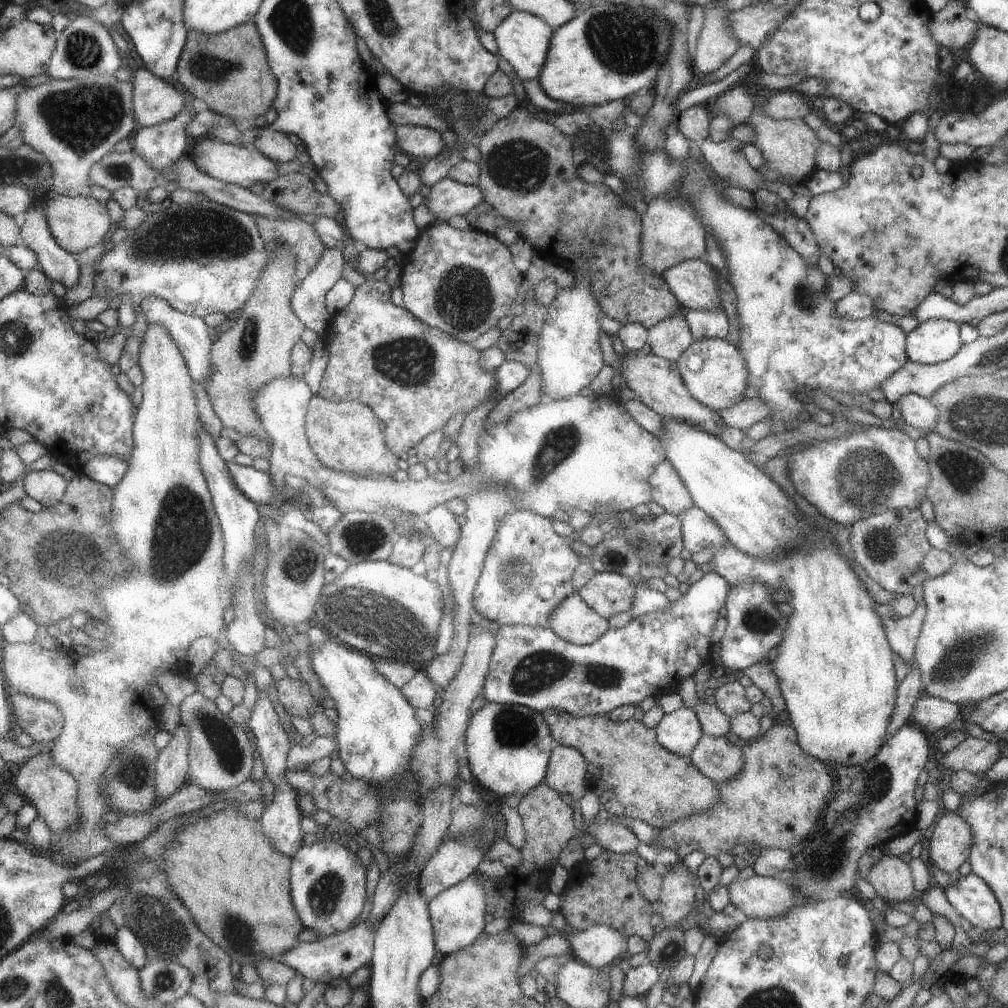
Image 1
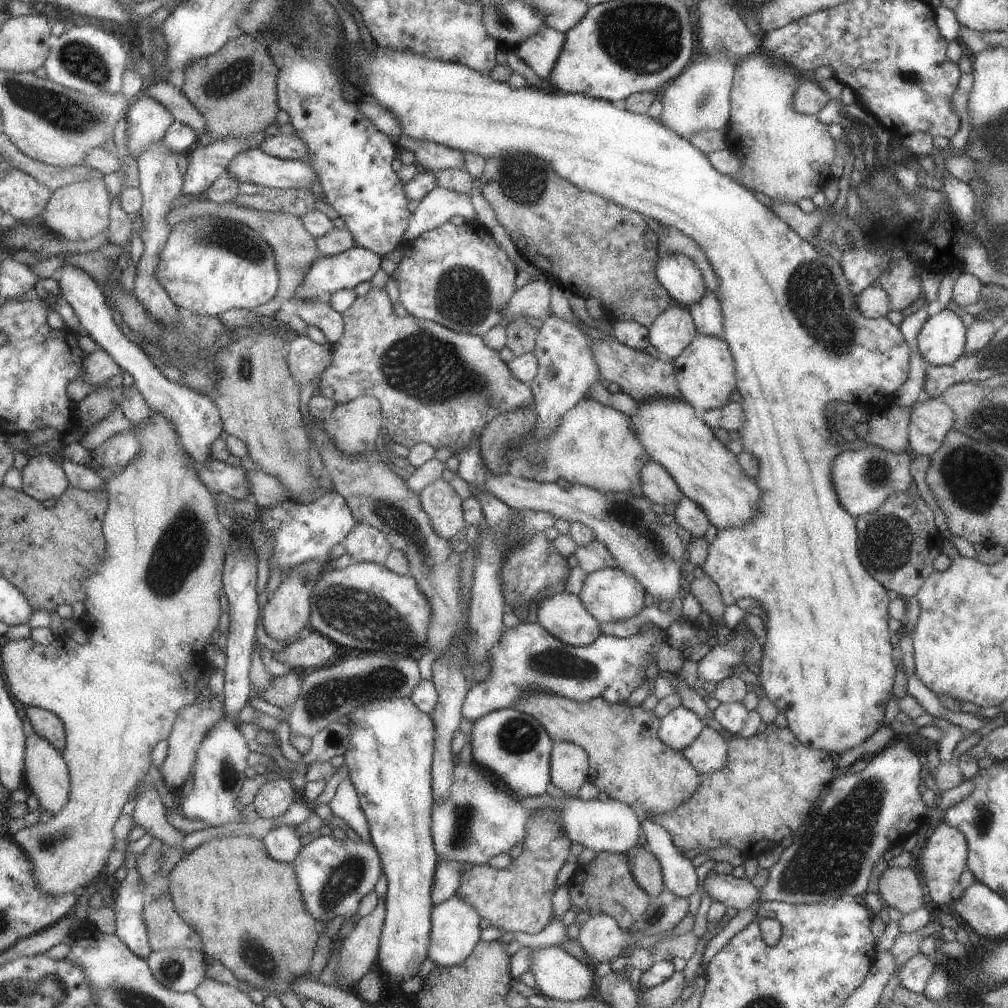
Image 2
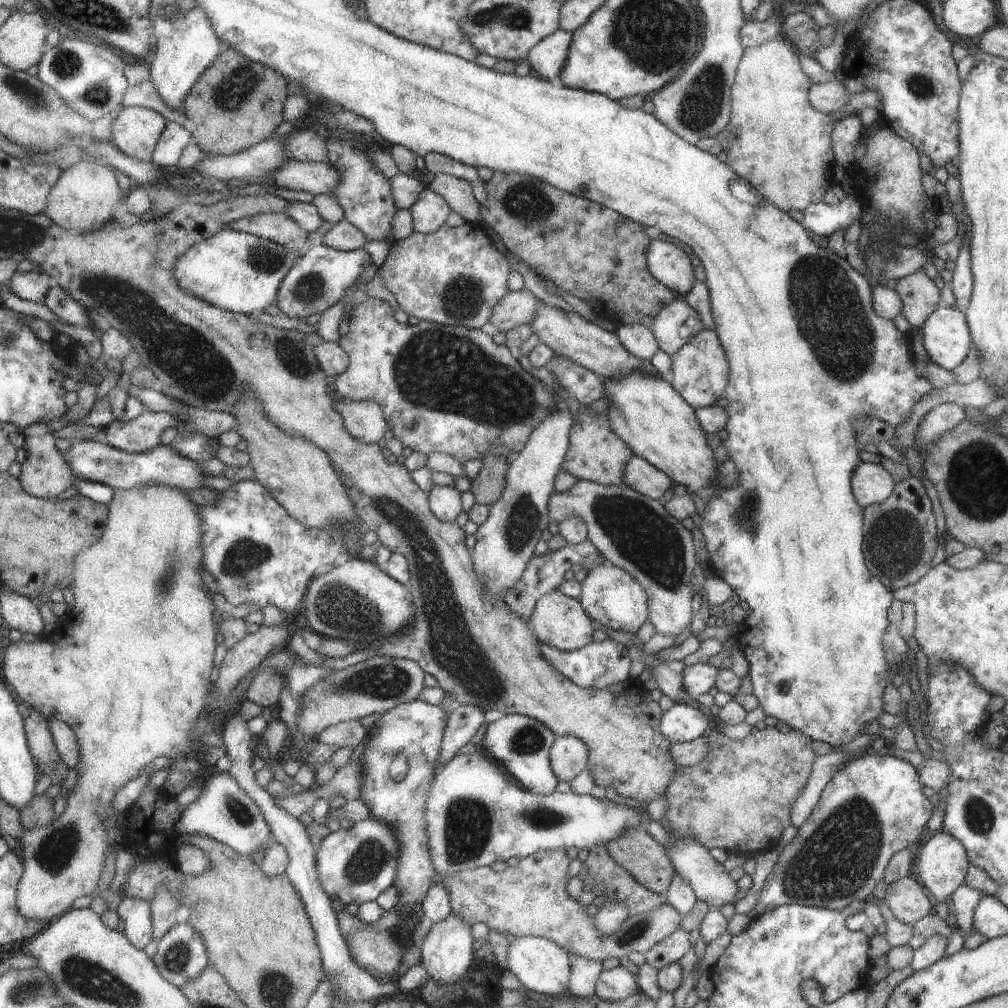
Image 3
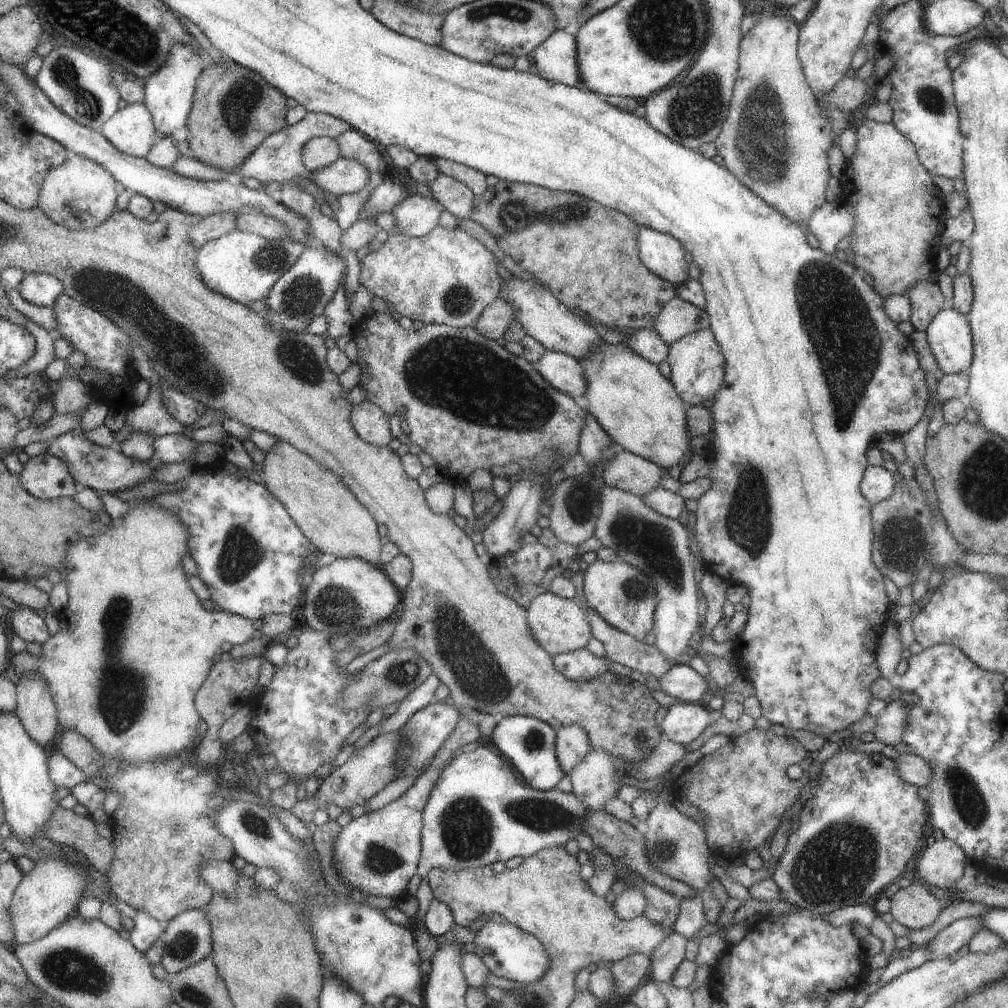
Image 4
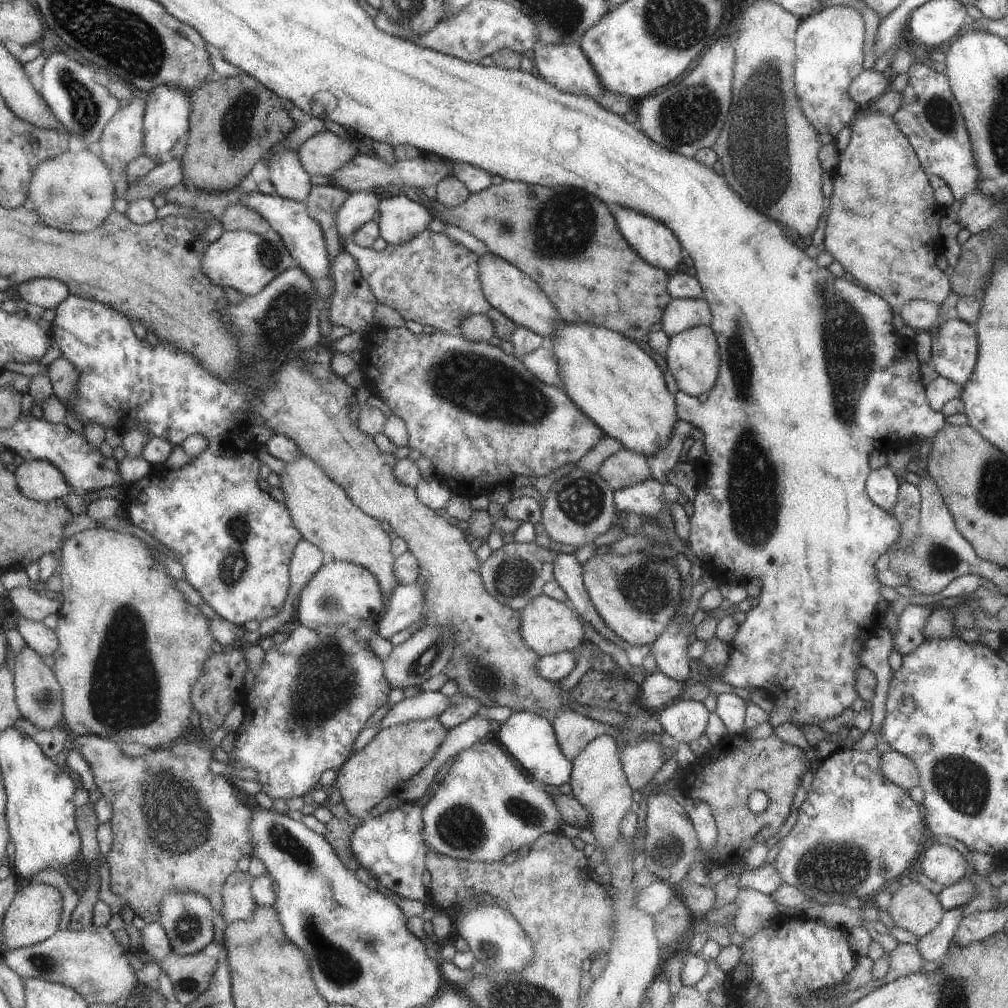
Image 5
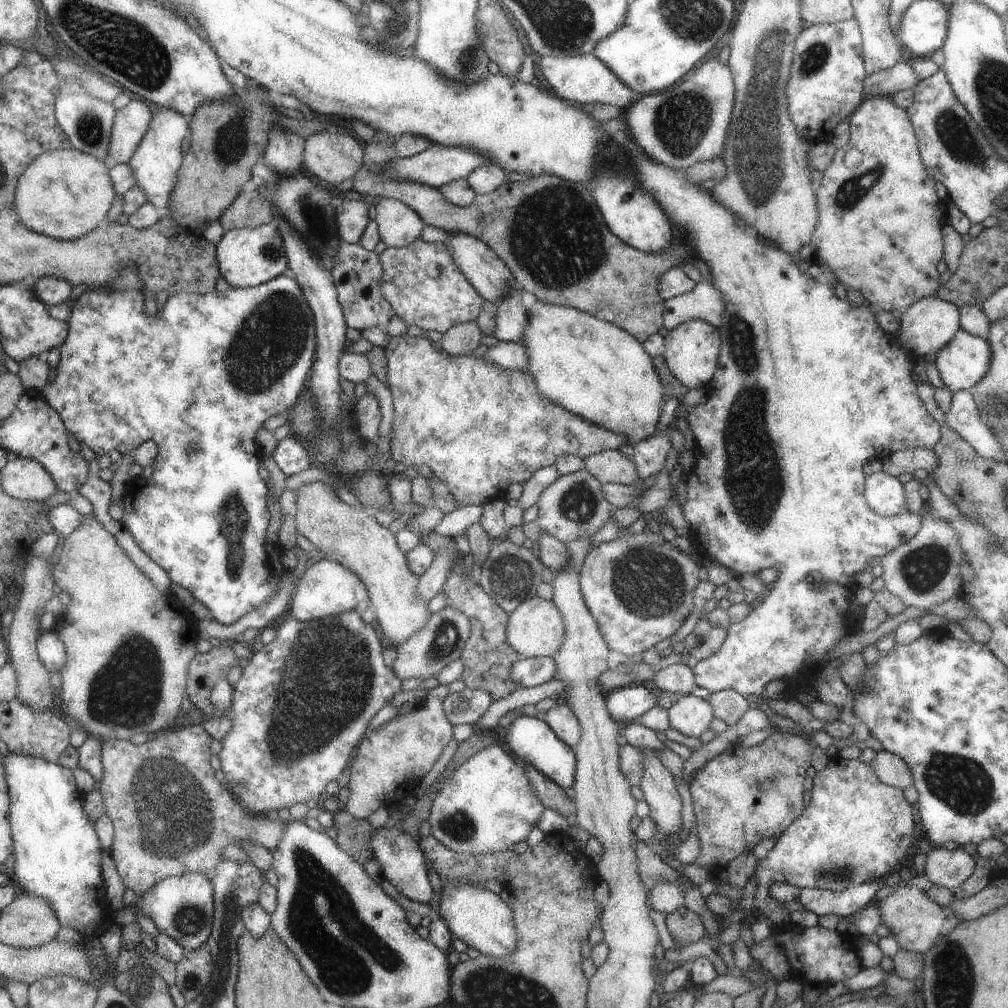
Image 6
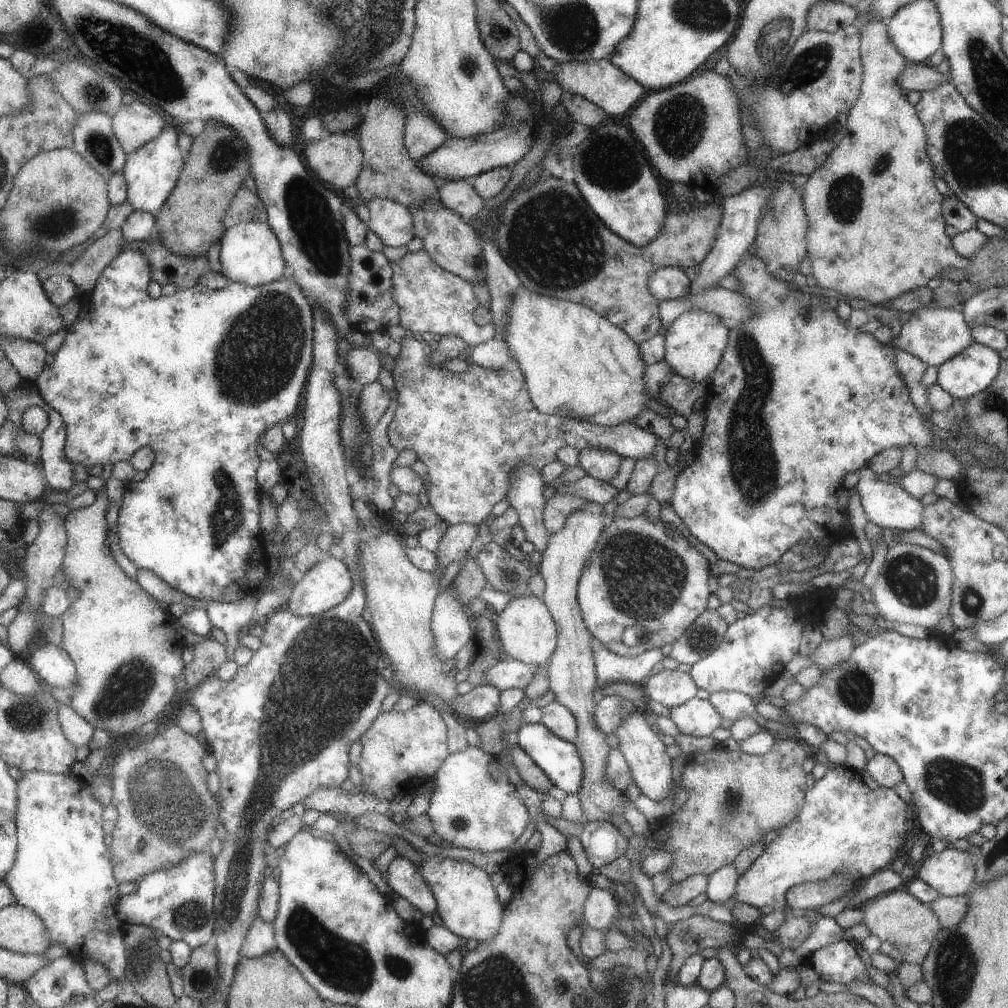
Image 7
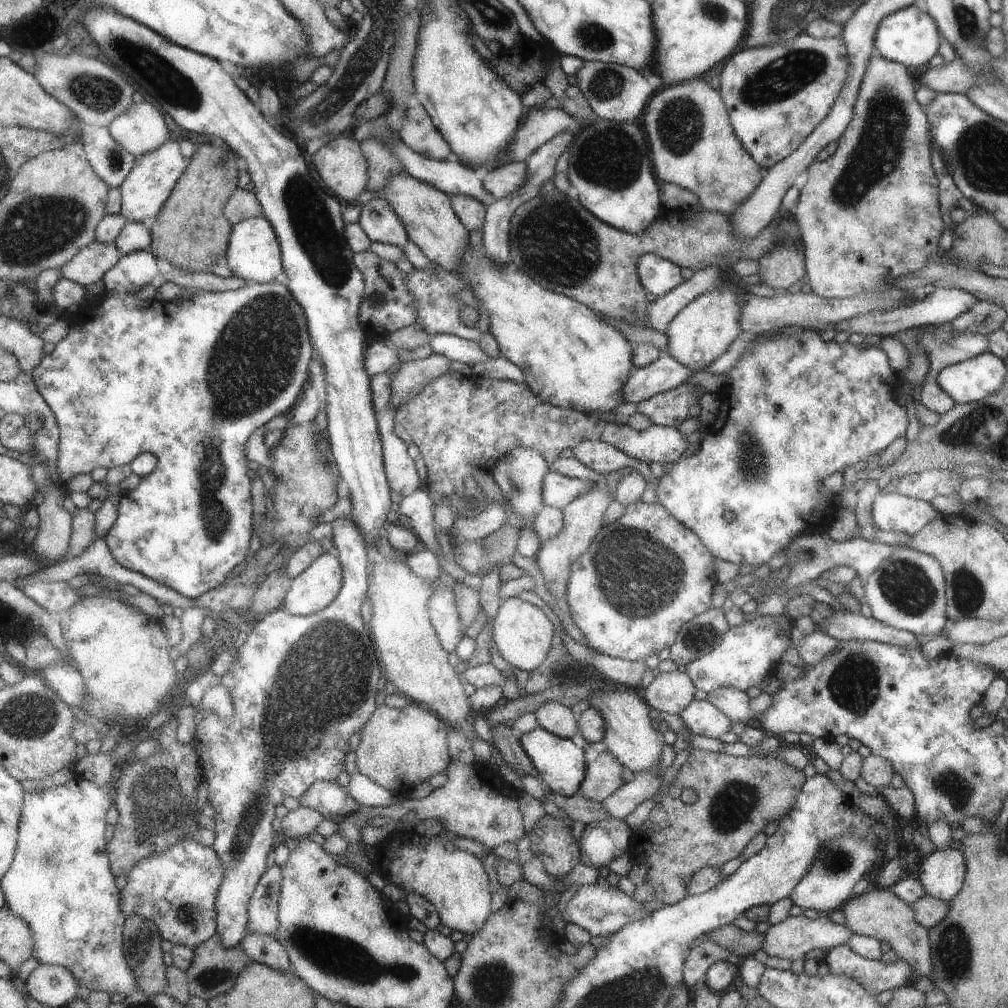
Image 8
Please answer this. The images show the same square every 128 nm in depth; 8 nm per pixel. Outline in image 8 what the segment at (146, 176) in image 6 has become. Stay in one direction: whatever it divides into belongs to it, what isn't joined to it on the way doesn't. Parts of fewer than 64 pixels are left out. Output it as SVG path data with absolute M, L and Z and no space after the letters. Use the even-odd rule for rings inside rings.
M169 138L161 148L147 152L143 156L136 157L135 166L129 172L128 178L120 186L122 190L121 214L128 222L155 221L161 210L173 194L176 184L189 166L189 159L181 154L179 142Z

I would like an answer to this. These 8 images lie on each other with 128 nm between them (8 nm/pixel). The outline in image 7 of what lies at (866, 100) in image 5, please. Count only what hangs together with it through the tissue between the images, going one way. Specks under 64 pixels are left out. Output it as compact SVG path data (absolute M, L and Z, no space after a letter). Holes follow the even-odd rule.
M907 63L897 76L897 84L907 93L913 90L923 92L937 88L946 79L949 80L947 74L939 73L935 67L930 67L927 63Z

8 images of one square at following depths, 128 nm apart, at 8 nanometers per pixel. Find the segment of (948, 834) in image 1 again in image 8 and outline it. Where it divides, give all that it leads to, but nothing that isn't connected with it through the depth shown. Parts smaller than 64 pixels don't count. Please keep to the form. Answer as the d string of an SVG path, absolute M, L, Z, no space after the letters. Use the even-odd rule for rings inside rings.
M957 845L934 850L921 860L913 875L923 886L925 895L950 901L961 890L965 876L965 860Z

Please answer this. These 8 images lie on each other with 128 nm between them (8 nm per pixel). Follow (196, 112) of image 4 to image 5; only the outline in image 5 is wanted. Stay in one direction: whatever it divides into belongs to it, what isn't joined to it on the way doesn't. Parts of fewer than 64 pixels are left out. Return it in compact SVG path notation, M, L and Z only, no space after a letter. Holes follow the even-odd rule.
M244 71L229 78L212 77L191 92L191 100L193 110L190 116L190 130L186 149L181 157L185 172L182 184L199 192L227 192L238 188L239 182L249 176L253 166L261 158L265 158L269 150L275 148L279 142L283 142L285 136L289 136L299 123L295 122L289 116L289 111L281 106L281 97L276 92L267 90L261 81L255 80Z

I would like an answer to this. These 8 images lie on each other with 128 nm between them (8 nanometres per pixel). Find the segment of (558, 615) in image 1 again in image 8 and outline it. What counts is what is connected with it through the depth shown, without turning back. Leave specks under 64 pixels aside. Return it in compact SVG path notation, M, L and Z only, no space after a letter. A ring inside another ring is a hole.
M516 597L499 602L495 616L491 618L491 638L499 658L520 678L540 666L549 652L553 628L551 622L537 606Z

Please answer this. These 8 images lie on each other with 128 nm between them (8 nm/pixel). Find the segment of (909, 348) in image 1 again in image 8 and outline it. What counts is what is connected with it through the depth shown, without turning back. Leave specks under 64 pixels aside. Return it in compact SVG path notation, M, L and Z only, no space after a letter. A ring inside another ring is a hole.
M985 350L967 360L942 368L935 377L941 390L955 403L979 402L1001 386L1004 361Z

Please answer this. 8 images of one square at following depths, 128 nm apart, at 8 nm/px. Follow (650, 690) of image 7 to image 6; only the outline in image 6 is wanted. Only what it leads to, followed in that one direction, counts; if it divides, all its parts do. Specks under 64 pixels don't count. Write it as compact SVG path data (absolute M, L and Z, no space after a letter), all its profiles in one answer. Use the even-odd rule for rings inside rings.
M681 663L669 664L659 672L655 672L649 685L661 692L669 692L677 696L689 695L695 687L692 670Z

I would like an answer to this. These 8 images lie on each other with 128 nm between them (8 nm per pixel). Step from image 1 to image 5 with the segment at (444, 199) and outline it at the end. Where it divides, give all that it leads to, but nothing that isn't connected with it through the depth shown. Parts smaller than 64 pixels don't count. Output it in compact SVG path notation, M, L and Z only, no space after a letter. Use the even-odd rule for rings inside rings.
M392 193L379 205L380 237L388 244L405 244L423 234L434 216L423 204Z

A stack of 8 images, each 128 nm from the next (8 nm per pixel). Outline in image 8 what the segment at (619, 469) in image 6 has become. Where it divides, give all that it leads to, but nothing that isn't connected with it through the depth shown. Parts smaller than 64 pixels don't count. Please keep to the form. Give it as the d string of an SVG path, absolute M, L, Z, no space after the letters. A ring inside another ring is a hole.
M583 440L572 450L572 457L579 464L583 464L585 468L603 476L616 472L624 466L630 466L632 469L637 468L644 476L649 474L648 464L638 463L637 460L621 454L621 450L617 450L605 442L599 442L599 440Z

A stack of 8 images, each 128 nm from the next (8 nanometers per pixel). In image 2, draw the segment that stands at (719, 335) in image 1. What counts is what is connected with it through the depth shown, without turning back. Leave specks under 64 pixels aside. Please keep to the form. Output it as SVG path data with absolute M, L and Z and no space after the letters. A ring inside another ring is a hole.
M706 288L701 299L685 307L697 333L718 337L722 332L720 309L713 291Z

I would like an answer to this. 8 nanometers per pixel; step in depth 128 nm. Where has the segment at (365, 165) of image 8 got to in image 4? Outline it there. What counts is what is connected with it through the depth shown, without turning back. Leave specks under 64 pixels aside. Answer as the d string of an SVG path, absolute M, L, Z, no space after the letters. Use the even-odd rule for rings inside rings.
M333 136L316 137L303 148L302 160L309 173L333 165L342 157L340 145Z

